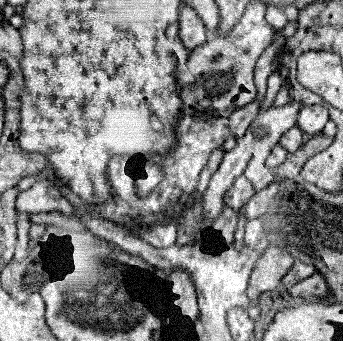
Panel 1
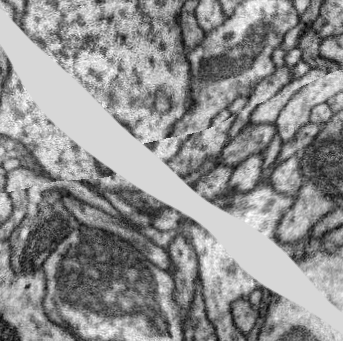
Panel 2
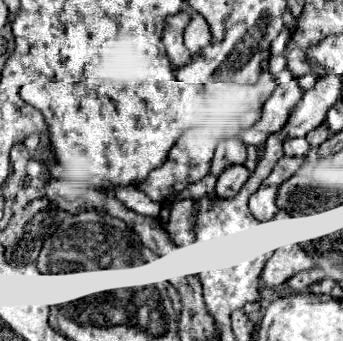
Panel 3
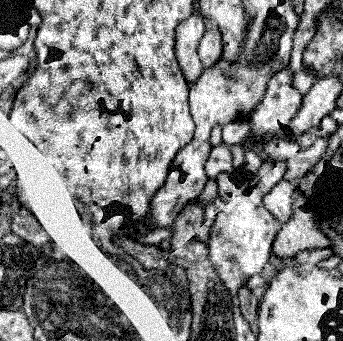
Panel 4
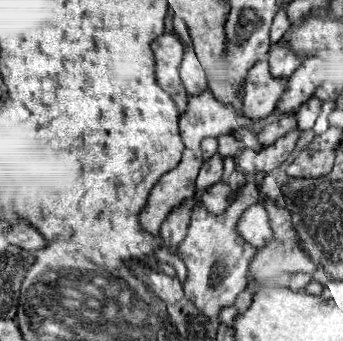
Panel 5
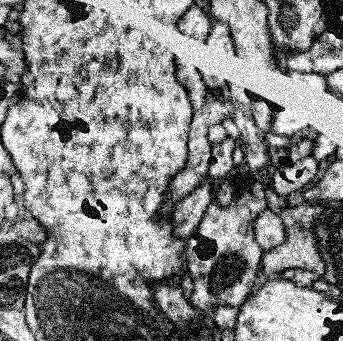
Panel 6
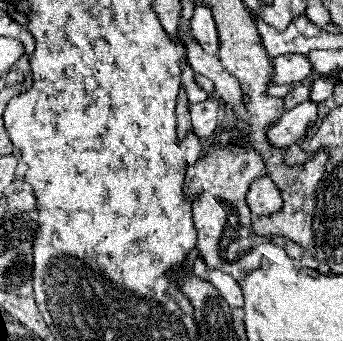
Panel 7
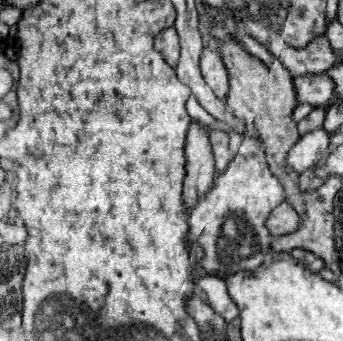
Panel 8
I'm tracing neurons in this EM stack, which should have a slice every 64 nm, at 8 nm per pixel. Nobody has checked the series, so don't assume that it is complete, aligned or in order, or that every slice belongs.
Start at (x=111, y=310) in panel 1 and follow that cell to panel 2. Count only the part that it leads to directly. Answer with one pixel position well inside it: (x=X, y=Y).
(x=110, y=291)

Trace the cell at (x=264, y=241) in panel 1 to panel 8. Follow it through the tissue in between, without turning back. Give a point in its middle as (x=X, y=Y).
(x=284, y=220)

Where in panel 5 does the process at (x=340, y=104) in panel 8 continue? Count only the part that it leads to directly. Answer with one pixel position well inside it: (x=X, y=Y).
(x=310, y=111)

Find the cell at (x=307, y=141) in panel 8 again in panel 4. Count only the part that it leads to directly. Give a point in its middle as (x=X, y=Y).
(x=300, y=162)

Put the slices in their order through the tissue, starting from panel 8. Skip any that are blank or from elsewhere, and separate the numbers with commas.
8, 7, 6, 5, 4, 3, 2, 1

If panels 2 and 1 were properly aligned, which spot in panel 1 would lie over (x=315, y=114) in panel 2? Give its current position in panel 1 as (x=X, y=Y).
(x=271, y=152)

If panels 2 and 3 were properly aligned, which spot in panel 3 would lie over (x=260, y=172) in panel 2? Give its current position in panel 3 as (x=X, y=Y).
(x=237, y=192)

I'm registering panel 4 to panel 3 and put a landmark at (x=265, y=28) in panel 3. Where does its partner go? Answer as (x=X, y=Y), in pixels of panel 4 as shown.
(x=270, y=40)

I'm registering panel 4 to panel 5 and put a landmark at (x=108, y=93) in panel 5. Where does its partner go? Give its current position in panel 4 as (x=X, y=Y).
(x=134, y=67)

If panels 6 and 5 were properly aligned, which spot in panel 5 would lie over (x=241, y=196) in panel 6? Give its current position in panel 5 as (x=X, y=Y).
(x=233, y=195)

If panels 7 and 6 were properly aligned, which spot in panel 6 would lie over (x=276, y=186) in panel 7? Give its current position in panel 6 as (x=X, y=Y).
(x=287, y=221)

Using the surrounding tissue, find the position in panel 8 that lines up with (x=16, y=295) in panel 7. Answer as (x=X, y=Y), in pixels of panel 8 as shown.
(x=4, y=328)

